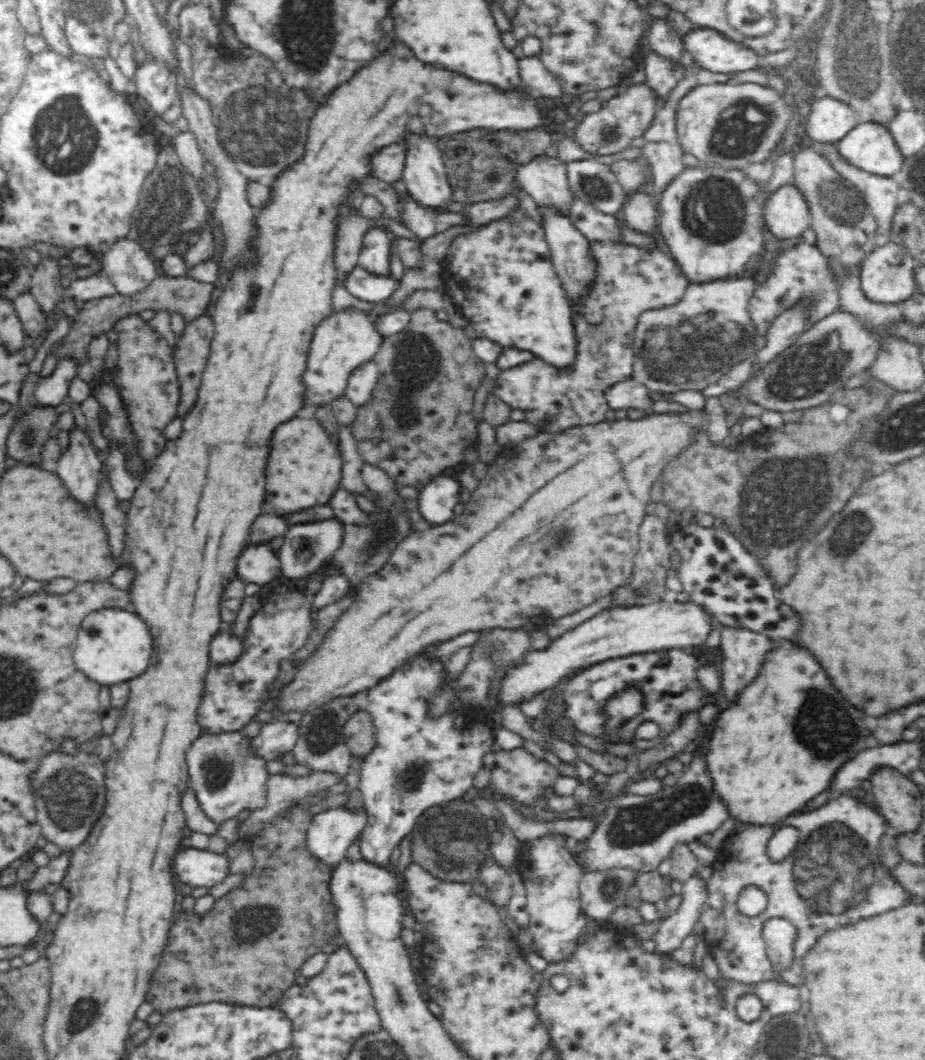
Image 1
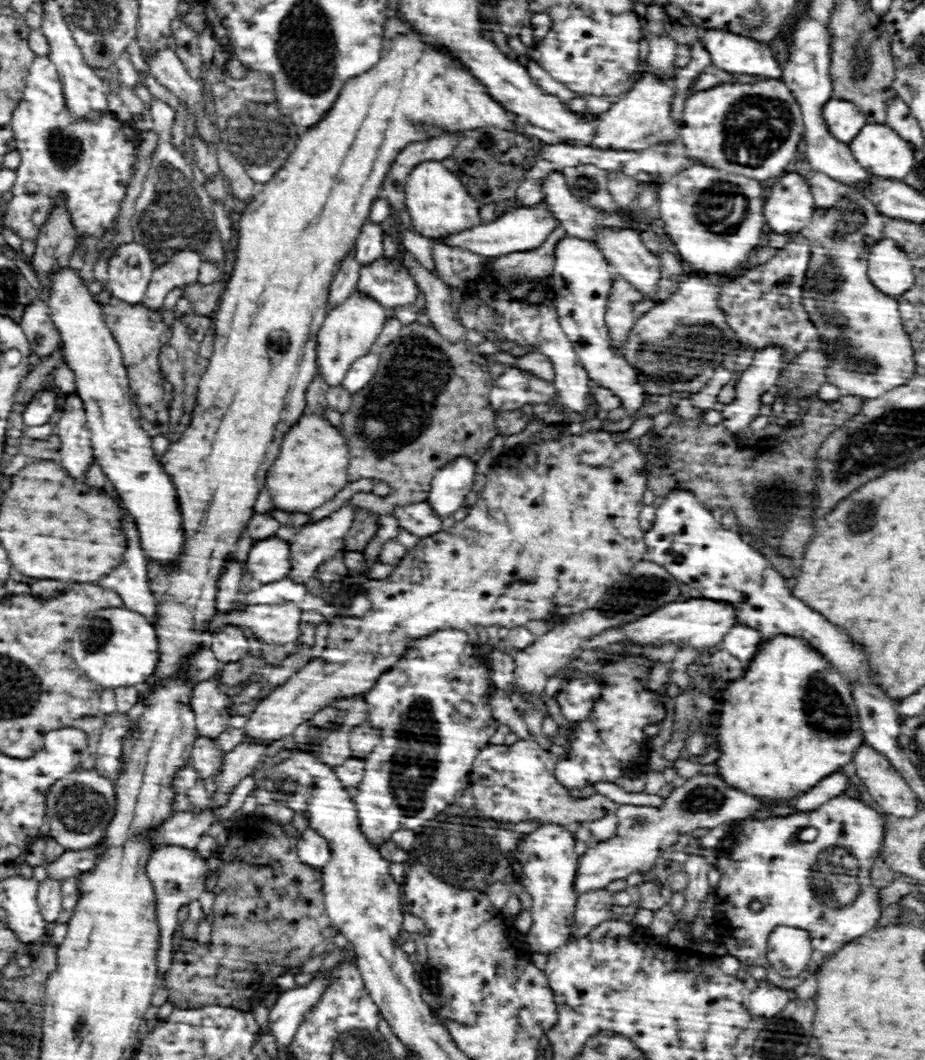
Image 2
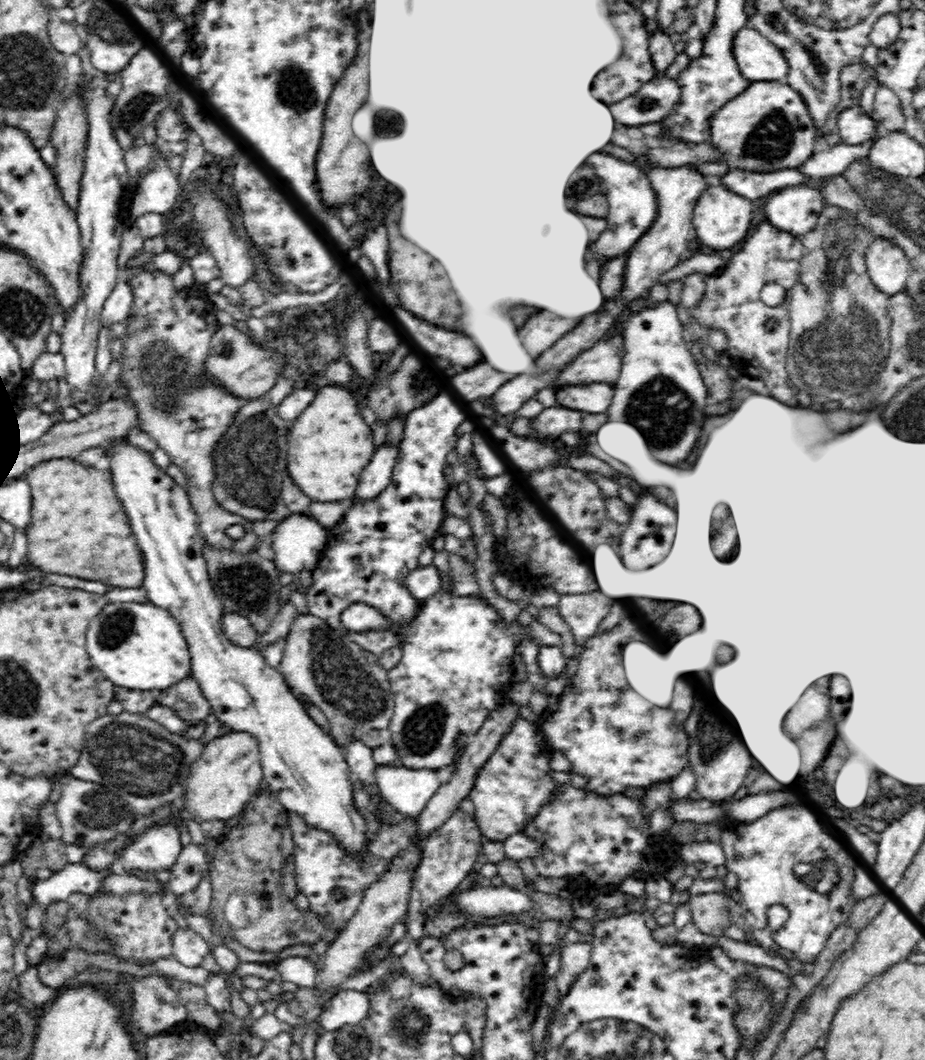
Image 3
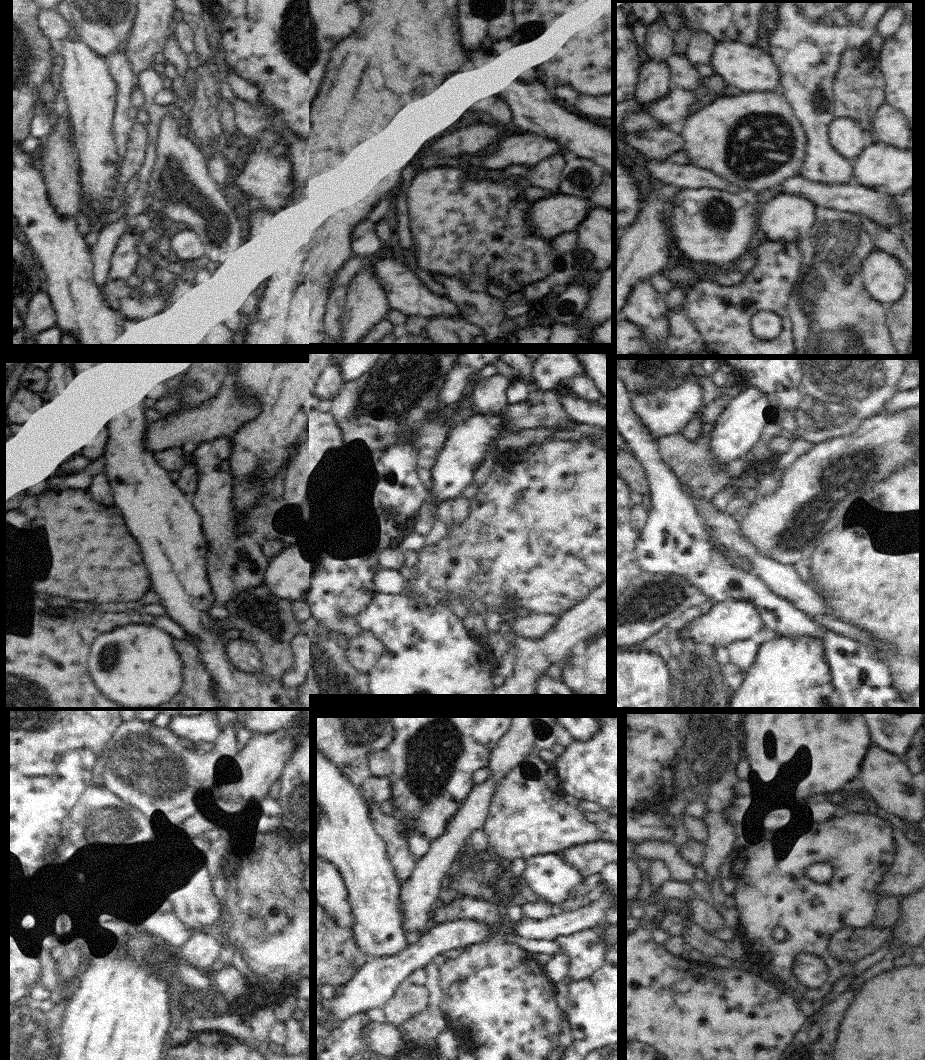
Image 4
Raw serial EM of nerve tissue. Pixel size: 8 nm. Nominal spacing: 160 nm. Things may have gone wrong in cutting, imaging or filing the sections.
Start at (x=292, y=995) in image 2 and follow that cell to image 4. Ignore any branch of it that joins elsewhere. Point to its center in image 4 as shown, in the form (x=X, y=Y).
(x=377, y=981)

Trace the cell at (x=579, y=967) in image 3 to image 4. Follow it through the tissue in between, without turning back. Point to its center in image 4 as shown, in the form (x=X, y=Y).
(x=586, y=951)

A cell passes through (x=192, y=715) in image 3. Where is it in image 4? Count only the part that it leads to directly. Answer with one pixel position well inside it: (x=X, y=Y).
(x=196, y=701)

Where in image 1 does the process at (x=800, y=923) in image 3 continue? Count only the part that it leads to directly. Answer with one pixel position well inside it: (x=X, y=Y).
(x=834, y=877)

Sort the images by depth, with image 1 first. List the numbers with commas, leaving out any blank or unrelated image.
1, 2, 4, 3

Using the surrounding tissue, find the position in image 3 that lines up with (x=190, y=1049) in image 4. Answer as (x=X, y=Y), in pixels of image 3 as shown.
(x=172, y=1030)

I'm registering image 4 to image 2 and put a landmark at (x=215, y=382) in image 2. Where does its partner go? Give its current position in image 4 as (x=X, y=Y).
(x=231, y=405)

